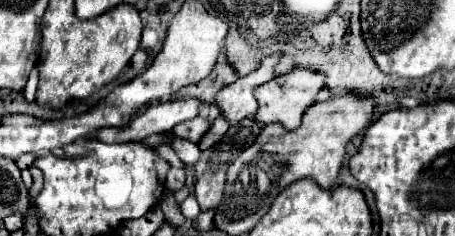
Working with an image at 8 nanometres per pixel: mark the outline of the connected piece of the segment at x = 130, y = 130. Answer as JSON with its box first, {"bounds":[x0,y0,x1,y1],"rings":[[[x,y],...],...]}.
{"bounds":[98,98,202,142],"rings":[[[198,98],[158,102],[154,106],[148,106],[142,114],[138,114],[138,118],[132,118],[126,126],[102,128],[98,132],[98,138],[102,138],[104,142],[142,142],[152,134],[168,132],[176,124],[196,118],[200,108],[202,100]]]}

